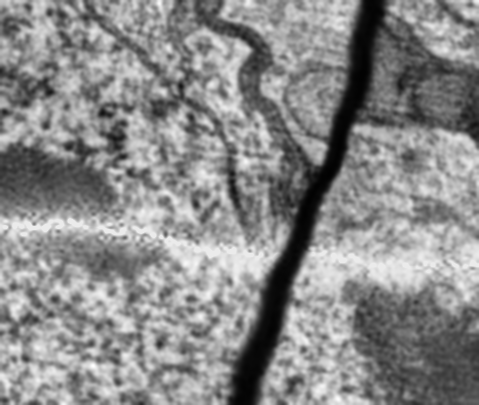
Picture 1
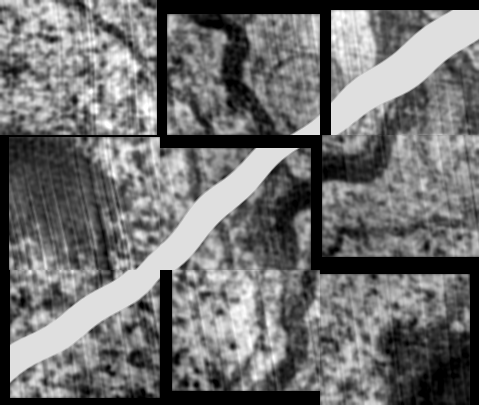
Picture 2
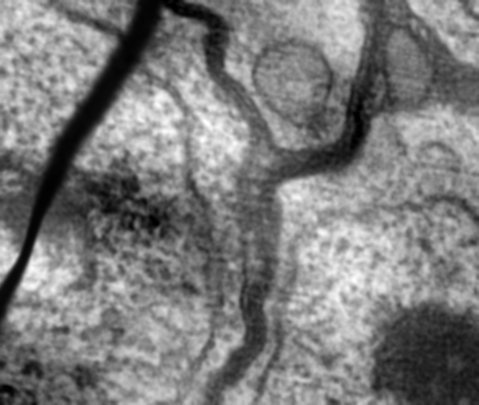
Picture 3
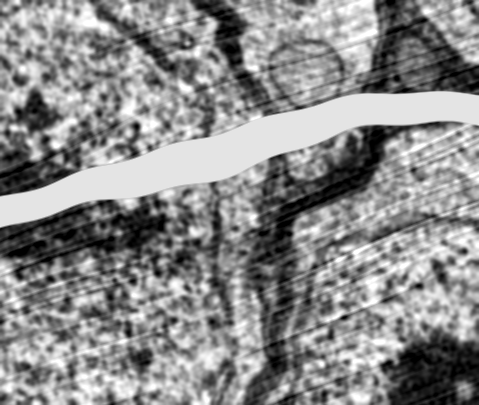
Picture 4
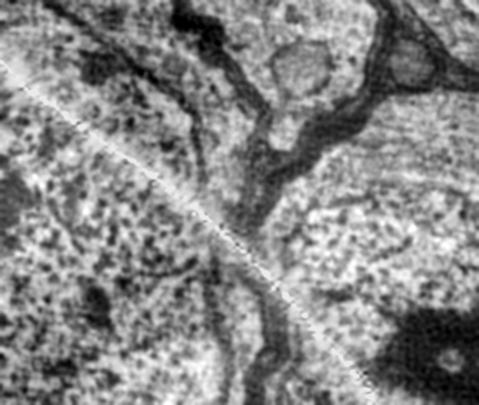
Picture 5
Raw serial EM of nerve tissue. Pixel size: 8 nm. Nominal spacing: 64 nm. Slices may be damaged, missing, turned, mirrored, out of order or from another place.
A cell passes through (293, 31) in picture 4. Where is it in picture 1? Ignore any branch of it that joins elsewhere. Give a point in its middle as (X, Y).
(312, 28)

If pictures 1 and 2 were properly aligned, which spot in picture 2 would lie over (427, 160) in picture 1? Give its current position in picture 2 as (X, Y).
(478, 171)

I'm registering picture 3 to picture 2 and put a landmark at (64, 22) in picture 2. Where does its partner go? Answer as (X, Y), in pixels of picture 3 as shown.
(100, 46)

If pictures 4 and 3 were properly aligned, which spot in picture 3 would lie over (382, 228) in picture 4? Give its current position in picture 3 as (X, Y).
(367, 202)

